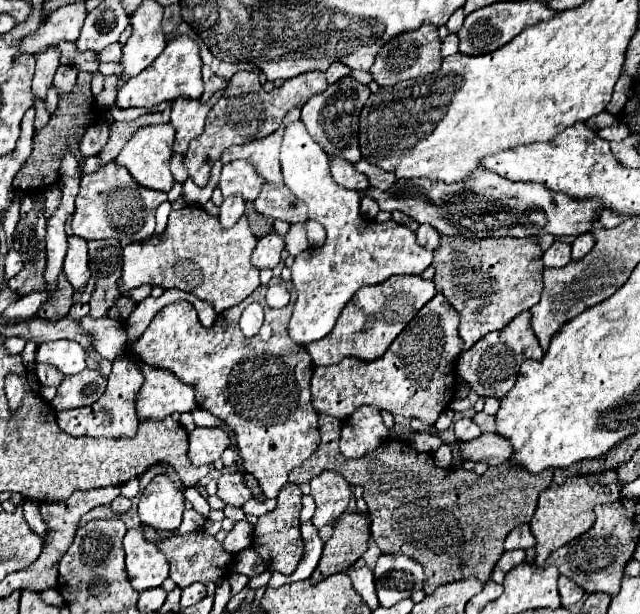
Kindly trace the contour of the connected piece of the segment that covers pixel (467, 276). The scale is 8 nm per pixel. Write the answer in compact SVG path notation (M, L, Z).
M440 236L440 246L434 250L432 262L436 274L434 284L440 294L452 304L460 314L460 338L464 340L464 348L470 348L482 336L492 330L504 328L514 316L524 310L530 310L538 304L542 294L542 248L534 236L530 240L522 238L464 238L464 236Z

